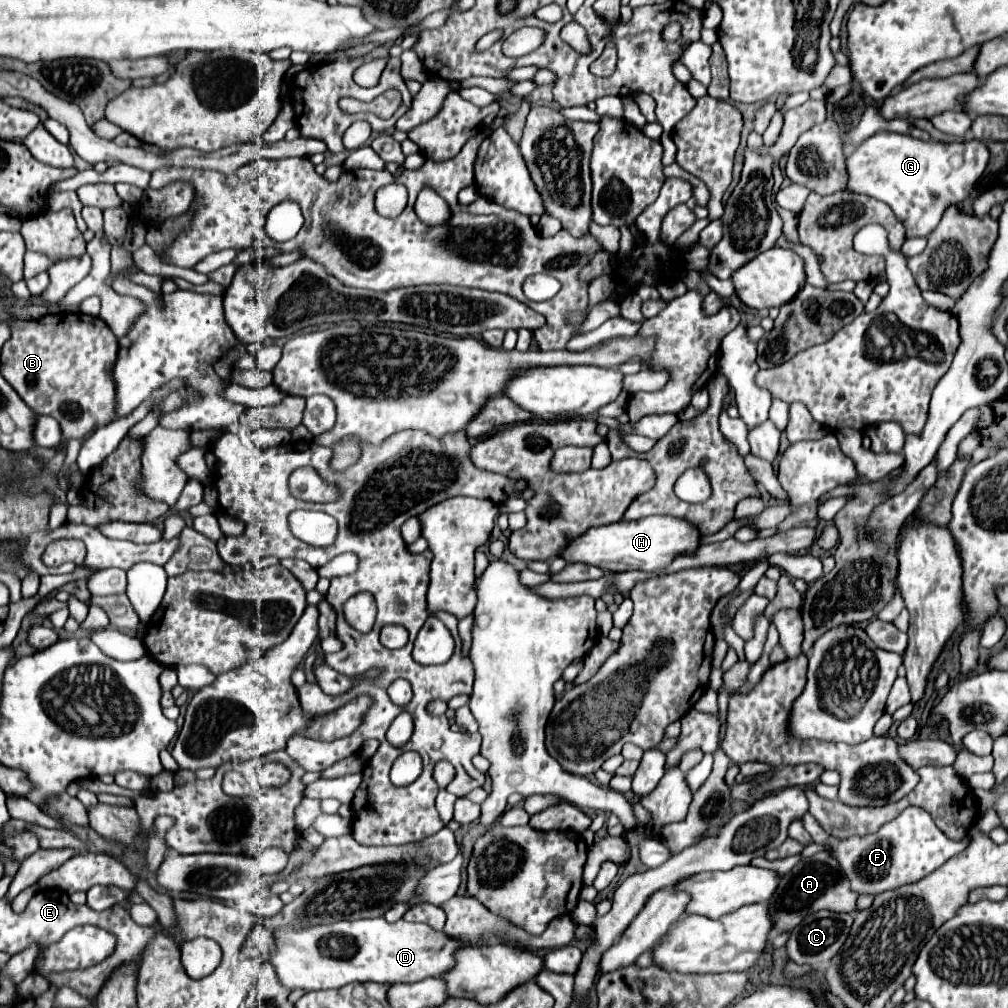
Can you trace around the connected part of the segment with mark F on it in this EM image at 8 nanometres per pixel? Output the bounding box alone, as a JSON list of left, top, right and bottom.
[803,807,969,895]

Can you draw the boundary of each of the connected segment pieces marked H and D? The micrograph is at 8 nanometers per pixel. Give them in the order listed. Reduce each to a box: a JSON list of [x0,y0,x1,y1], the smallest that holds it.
[[559,515,701,573],[271,917,461,993]]

